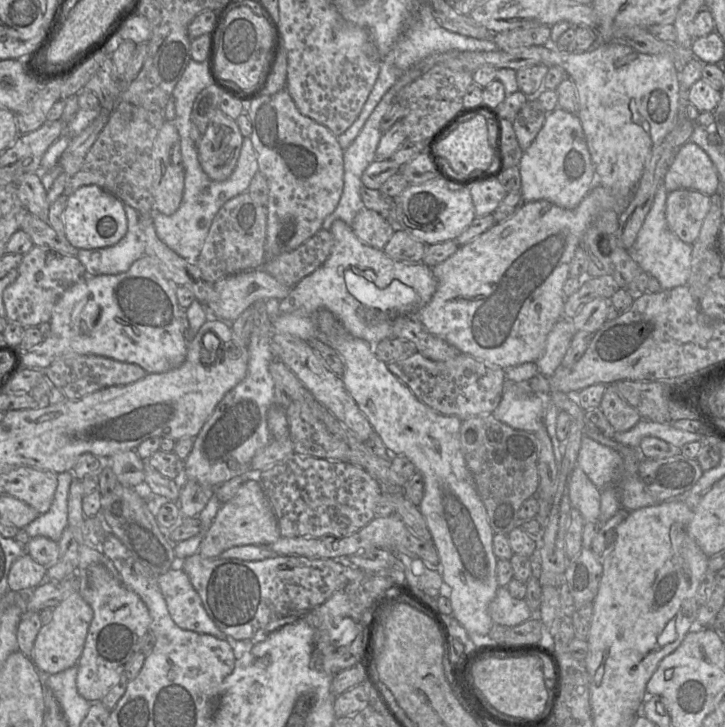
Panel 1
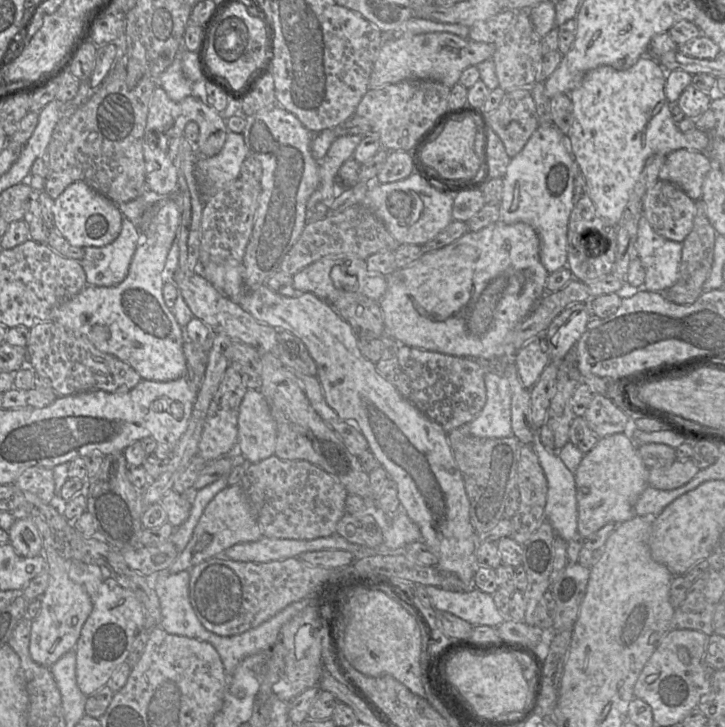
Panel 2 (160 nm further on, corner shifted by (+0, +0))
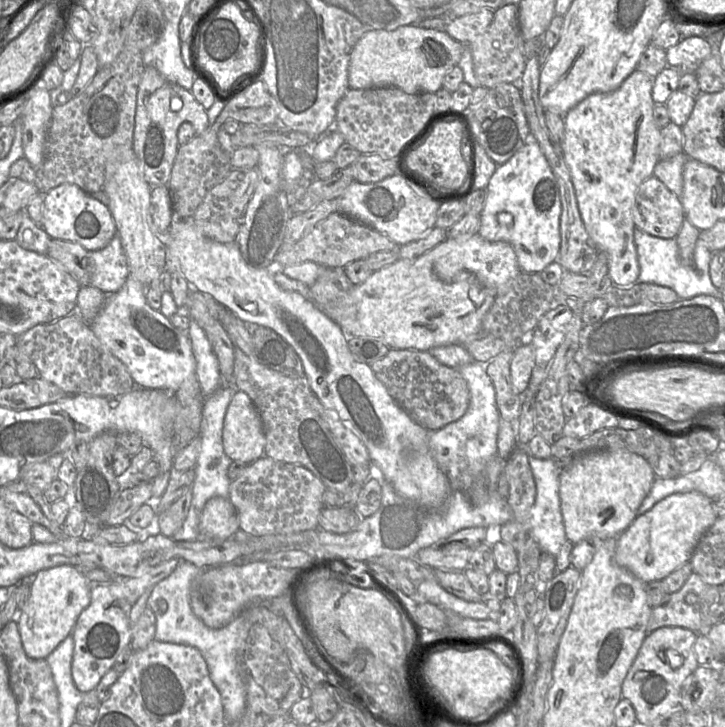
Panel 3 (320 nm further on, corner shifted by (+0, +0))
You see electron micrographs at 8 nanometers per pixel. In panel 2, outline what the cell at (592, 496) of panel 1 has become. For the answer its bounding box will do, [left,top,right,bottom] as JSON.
[532,429,580,543]

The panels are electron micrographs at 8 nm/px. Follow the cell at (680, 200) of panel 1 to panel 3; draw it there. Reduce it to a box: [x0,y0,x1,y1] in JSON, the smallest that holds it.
[632,175,685,239]

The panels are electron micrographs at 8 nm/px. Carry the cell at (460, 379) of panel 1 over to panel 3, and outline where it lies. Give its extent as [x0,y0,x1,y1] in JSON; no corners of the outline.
[370,349,470,431]

